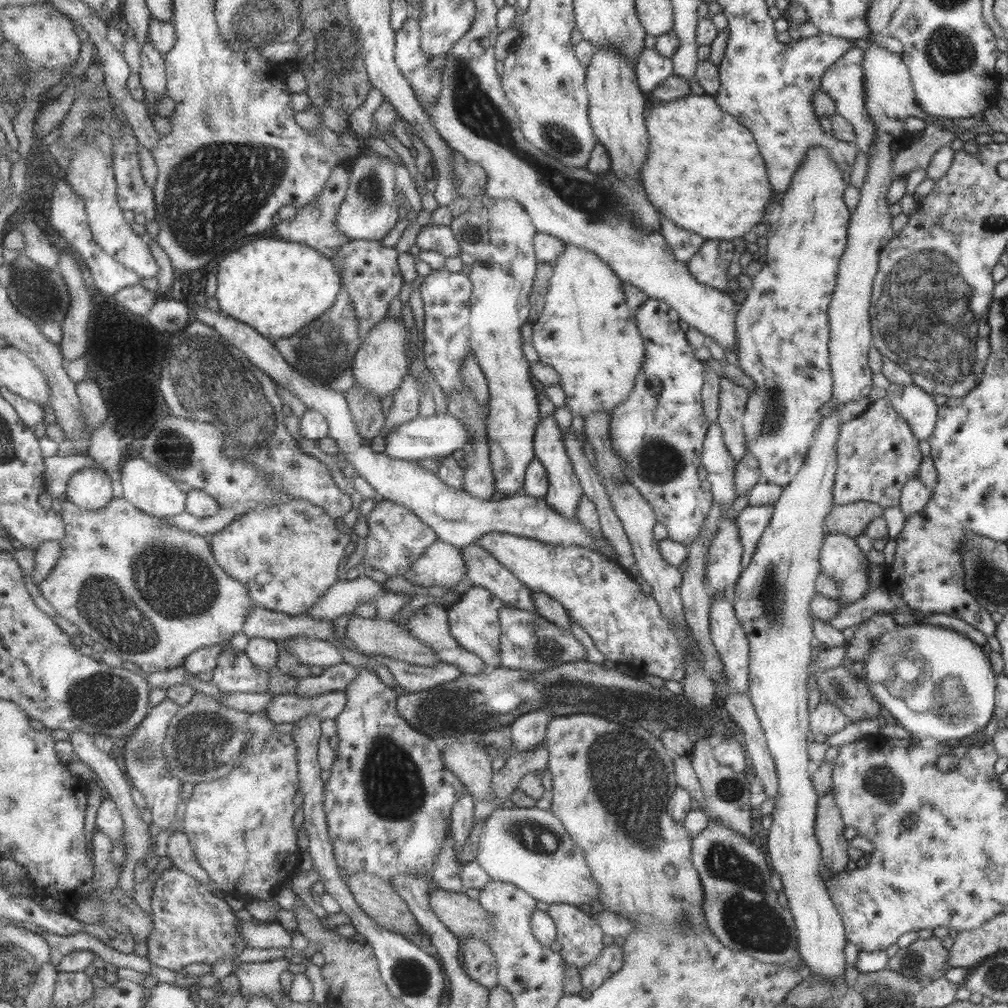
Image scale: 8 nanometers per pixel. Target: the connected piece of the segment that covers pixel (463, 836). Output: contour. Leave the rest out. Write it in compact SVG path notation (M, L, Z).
M468 790L461 795L459 803L455 804L451 814L451 830L456 841L456 850L458 850L458 857L466 841L470 838L471 832L474 830L476 805L475 795Z

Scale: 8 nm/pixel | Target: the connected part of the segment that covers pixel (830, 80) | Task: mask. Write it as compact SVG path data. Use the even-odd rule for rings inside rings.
M852 47L843 52L831 66L825 69L820 80L820 88L823 92L833 99L835 104L835 113L842 116L842 118L849 122L855 134L854 143L857 148L867 156L871 150L871 142L873 142L873 133L876 127L873 126L867 111L865 111L865 93L863 93L863 69L861 69L861 56L863 51L857 47Z

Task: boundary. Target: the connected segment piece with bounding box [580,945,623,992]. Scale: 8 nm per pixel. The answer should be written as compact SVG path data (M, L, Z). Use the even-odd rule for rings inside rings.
M616 945L605 946L595 959L591 959L583 969L581 969L581 986L594 991L601 986L611 974L617 972L623 963L623 952Z

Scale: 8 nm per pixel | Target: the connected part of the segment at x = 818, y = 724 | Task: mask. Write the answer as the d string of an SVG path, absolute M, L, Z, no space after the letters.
M820 700L809 715L809 732L829 737L845 728L851 721L833 704Z

